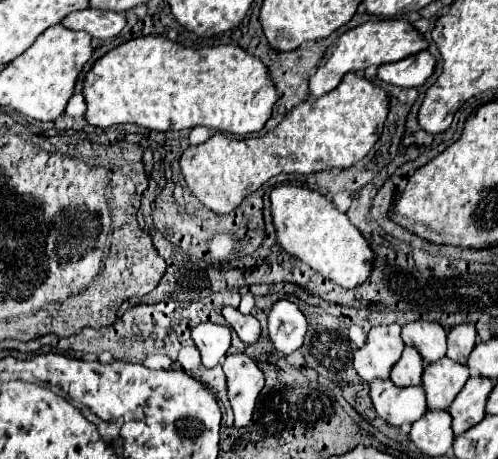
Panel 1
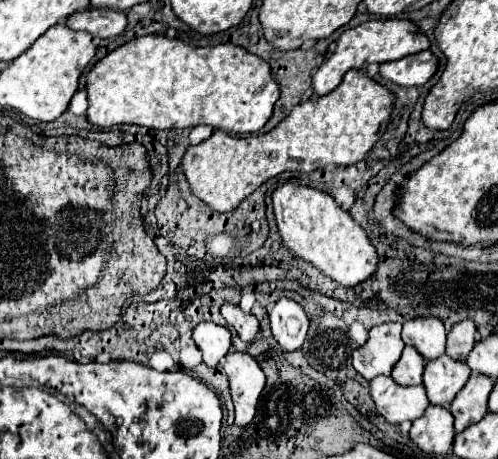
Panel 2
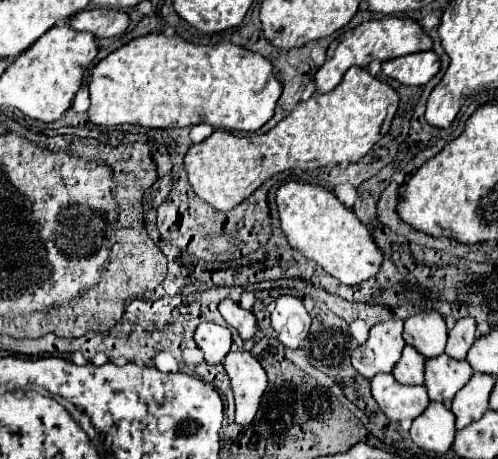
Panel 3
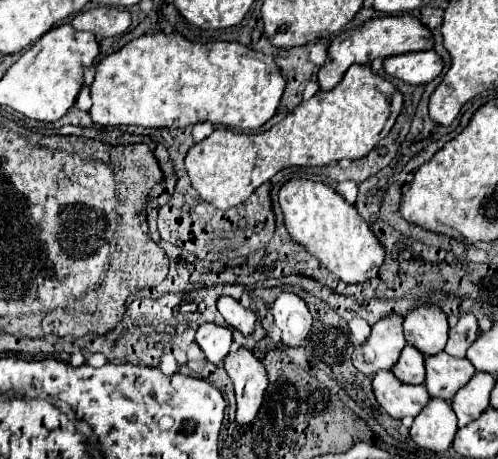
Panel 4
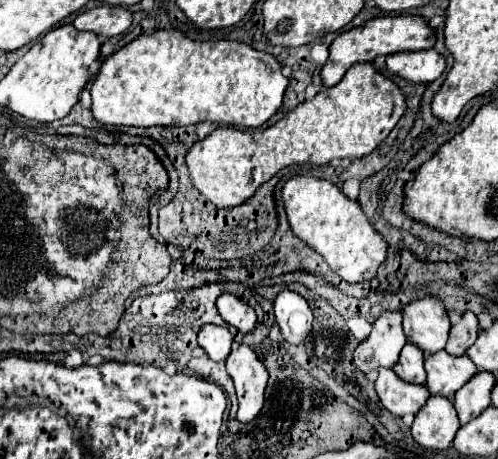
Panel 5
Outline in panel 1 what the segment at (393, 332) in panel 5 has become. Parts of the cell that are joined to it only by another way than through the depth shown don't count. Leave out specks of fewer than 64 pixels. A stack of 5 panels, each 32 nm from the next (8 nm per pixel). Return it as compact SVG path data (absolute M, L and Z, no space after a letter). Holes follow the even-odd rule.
M400 324L374 326L368 332L366 344L354 352L354 368L366 382L388 378L392 366L400 360L402 350L404 342L400 338Z

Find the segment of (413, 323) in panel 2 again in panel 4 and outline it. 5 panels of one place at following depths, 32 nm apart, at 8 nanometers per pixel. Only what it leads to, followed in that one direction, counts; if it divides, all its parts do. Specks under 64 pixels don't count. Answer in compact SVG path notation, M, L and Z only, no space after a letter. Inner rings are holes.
M430 302L414 306L404 316L404 336L406 342L416 346L424 356L434 356L442 352L448 340L446 314Z

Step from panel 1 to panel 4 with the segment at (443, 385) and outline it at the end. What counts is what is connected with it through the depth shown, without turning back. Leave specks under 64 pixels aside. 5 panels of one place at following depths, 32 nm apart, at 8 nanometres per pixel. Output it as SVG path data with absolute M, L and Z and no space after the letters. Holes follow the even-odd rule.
M446 352L426 358L426 388L432 398L444 398L452 402L454 394L468 384L474 376L472 362L468 358L454 358Z

